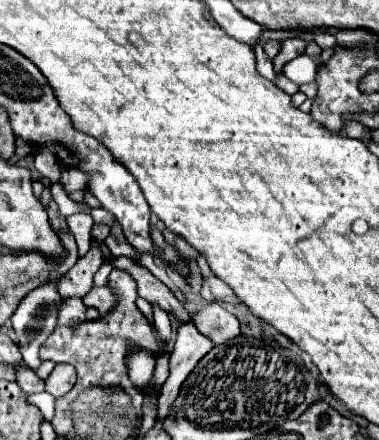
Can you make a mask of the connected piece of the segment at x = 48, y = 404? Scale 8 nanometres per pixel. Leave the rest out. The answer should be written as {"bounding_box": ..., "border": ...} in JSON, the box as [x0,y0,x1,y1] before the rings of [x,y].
{"bounding_box":[27,392,55,420],"border":[[[47,392],[27,394],[27,398],[29,398],[29,402],[31,402],[31,404],[39,406],[44,419],[51,420],[51,418],[54,417],[55,398],[51,394]]]}

